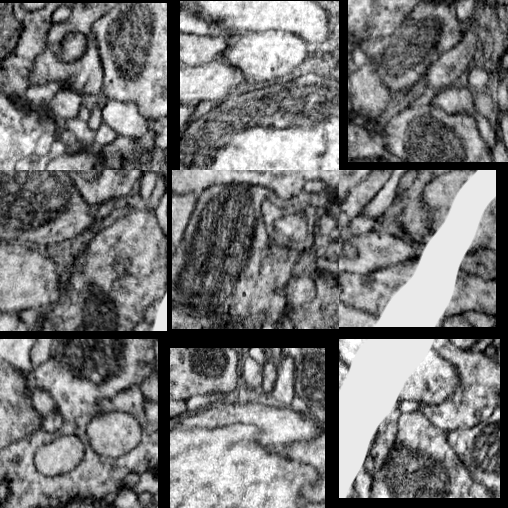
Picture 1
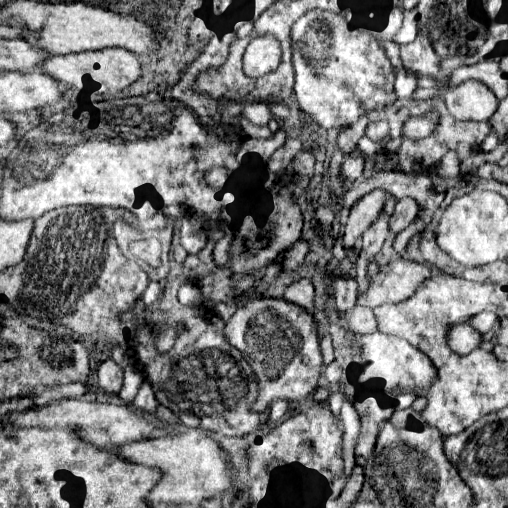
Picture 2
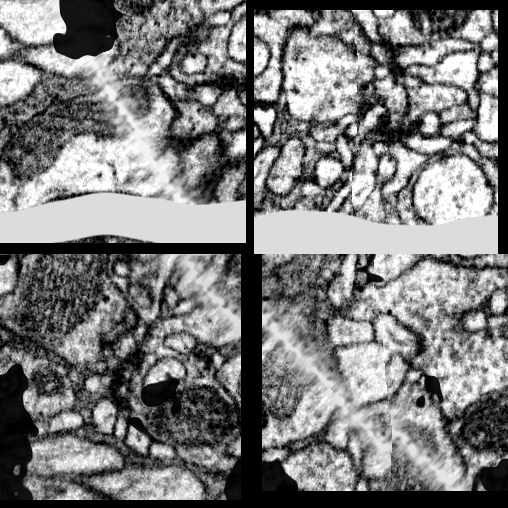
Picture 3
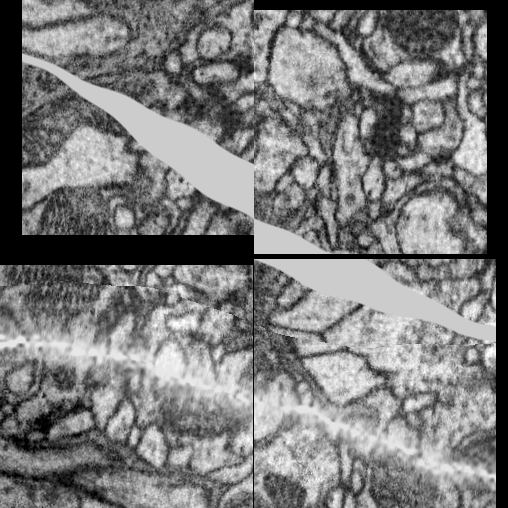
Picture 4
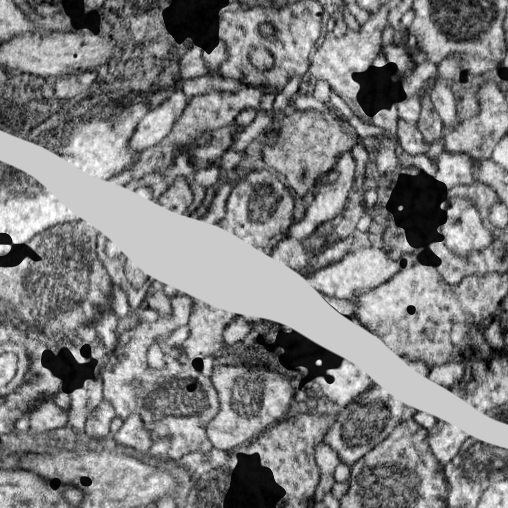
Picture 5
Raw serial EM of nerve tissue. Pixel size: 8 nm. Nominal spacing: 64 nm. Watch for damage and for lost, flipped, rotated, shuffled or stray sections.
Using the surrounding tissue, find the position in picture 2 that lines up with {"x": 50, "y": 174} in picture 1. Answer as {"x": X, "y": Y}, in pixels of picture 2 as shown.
{"x": 239, "y": 362}

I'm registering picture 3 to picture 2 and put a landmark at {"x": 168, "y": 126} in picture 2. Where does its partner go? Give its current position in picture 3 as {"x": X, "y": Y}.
{"x": 154, "y": 107}

